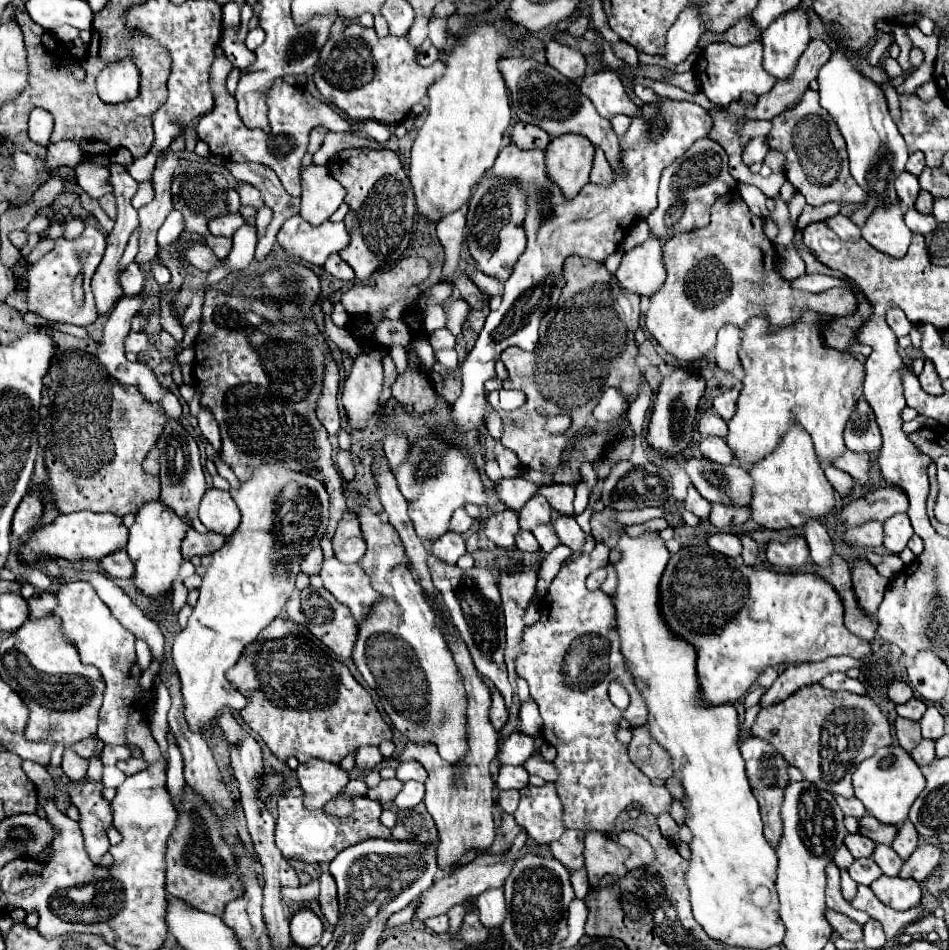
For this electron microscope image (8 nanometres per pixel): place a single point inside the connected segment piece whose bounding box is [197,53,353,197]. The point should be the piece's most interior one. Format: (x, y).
(293, 111)

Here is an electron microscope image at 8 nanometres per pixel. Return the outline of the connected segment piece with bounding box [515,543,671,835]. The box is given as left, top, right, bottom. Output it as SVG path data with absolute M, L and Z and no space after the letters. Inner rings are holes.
M597 543L591 553L573 555L571 563L561 567L547 595L537 605L541 619L523 629L519 655L515 659L517 675L529 683L531 697L539 705L543 717L541 737L557 749L557 759L553 761L559 771L555 789L563 803L565 829L601 831L605 835L613 831L615 817L629 809L631 803L639 803L641 809L651 815L659 815L671 805L669 791L663 785L653 785L649 777L631 763L627 747L615 739L619 721L627 719L629 723L643 725L647 707L643 707L639 691L623 667L611 597L585 587L587 575L603 567L607 555L609 547ZM613 681L629 691L631 703L625 711L619 711L611 699L607 699L607 689Z

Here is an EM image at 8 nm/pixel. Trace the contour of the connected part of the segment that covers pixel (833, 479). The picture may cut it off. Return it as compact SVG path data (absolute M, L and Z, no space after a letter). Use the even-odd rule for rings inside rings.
M825 465L825 475L829 479L829 483L833 485L833 489L841 495L841 497L847 497L851 493L851 487L853 487L853 479L851 475L847 475L845 471L839 471L837 467L833 465Z

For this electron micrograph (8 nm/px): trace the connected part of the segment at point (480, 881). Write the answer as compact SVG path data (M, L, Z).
M513 843L505 859L501 859L501 855L493 855L493 857L491 857L491 863L489 863L489 855L481 855L481 857L477 857L475 861L471 861L471 863L467 863L467 865L461 865L453 875L445 875L445 877L441 877L439 881L435 881L433 887L431 887L431 891L427 891L427 895L421 895L421 897L419 897L419 907L417 907L415 919L423 921L425 917L435 917L435 915L447 913L453 905L459 905L459 903L463 903L463 901L469 899L469 897L477 897L477 895L483 893L485 889L501 887L503 881L507 879L507 875L511 873L511 867L515 865L515 859L517 859L517 853L519 853L521 847L523 847L523 845Z

